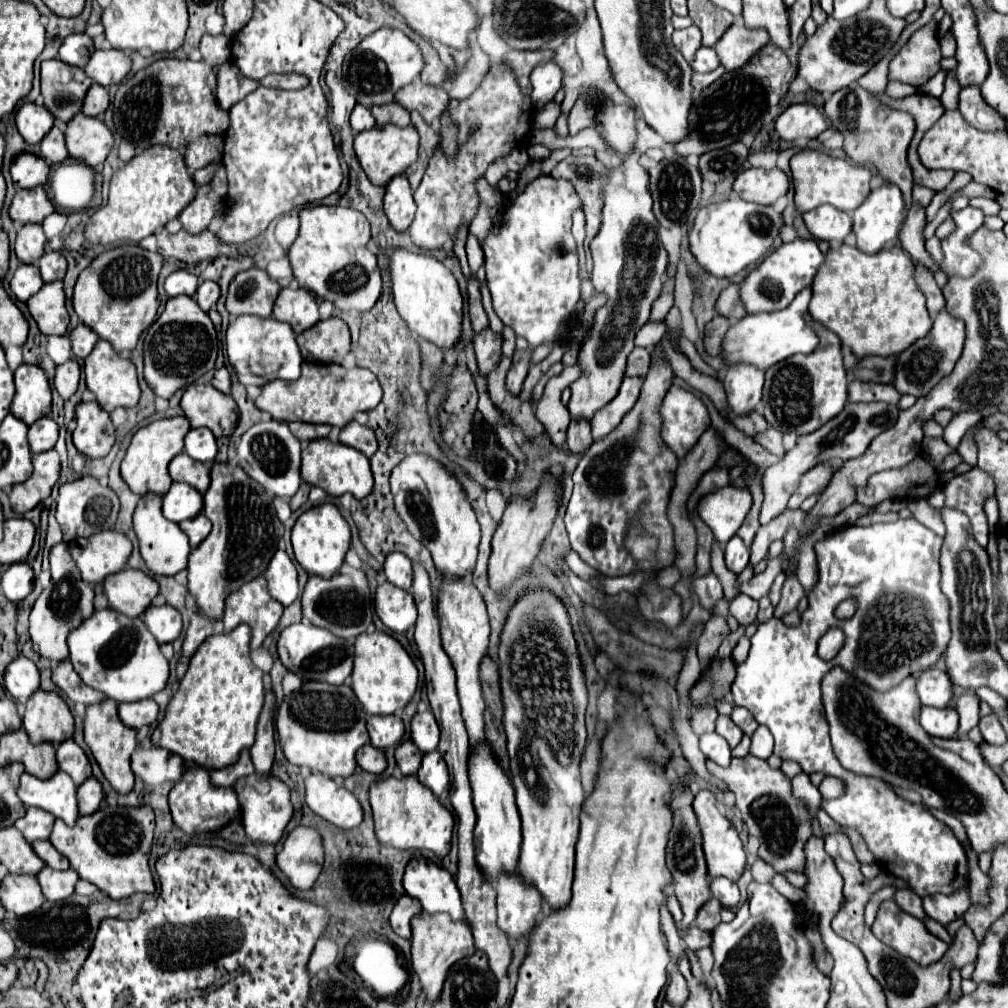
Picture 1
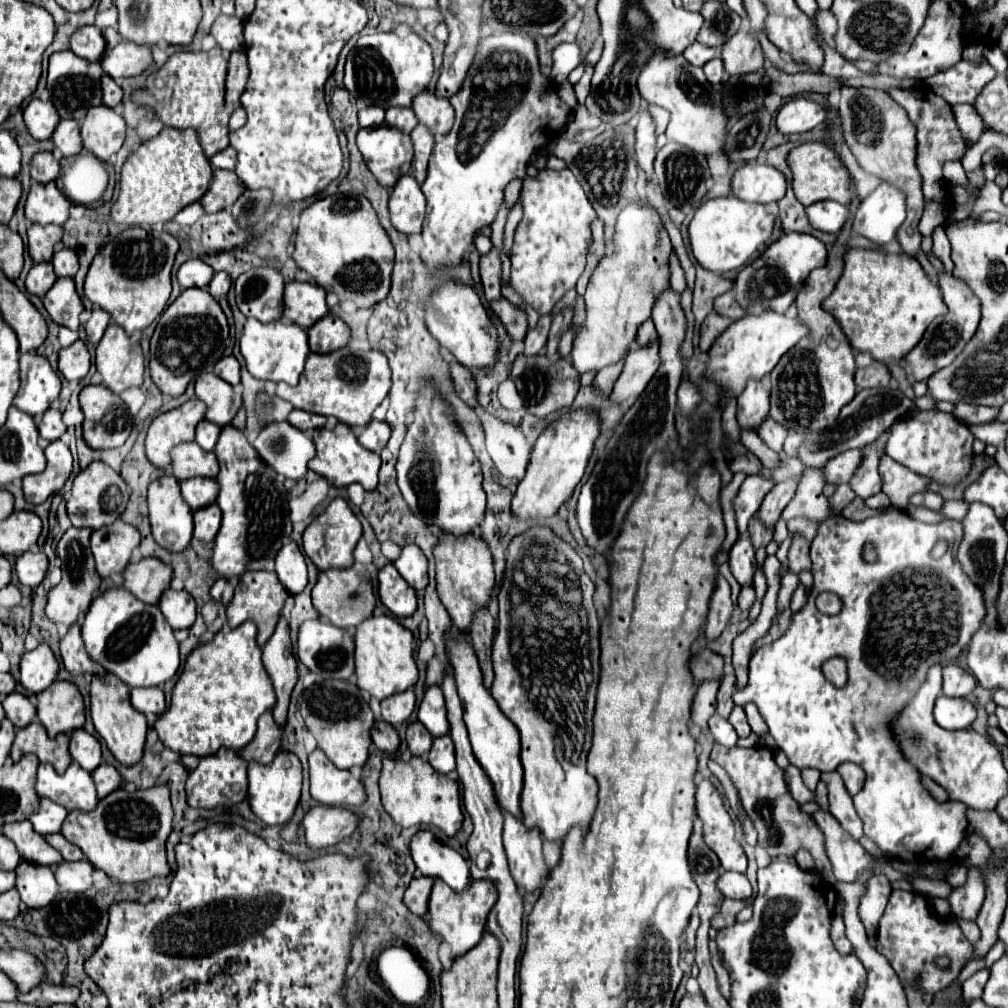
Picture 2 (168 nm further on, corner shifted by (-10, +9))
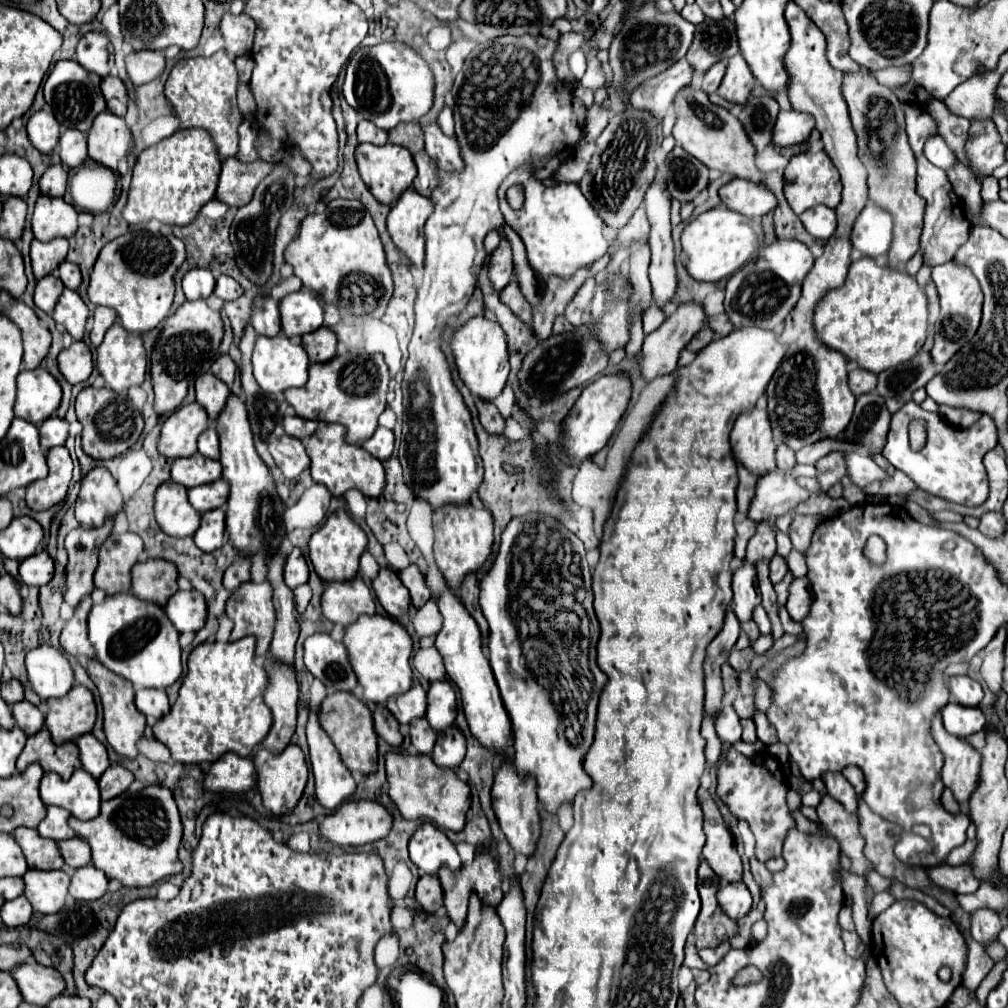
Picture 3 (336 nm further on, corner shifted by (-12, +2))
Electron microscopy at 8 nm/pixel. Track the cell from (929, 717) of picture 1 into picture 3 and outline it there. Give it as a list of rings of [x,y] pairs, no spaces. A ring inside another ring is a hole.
[[[948,702],[942,708],[942,720],[944,720],[946,730],[958,738],[976,734],[986,726],[986,718],[980,708],[968,708],[956,702]]]

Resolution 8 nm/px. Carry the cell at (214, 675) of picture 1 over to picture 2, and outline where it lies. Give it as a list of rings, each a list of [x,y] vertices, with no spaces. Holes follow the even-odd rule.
[[[246,621],[226,633],[218,631],[210,643],[196,647],[188,655],[184,669],[172,691],[170,709],[156,721],[154,729],[160,737],[160,741],[180,755],[206,757],[206,755],[212,755],[214,751],[218,751],[220,747],[240,751],[242,747],[246,747],[246,743],[250,743],[250,739],[254,739],[258,717],[262,713],[266,713],[268,709],[272,709],[274,705],[276,705],[276,693],[274,693],[272,681],[262,665],[262,651],[256,643],[256,625]]]

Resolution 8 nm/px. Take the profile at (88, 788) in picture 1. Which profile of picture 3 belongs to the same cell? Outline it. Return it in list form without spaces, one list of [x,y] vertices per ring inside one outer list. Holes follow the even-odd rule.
[[[110,766],[100,778],[100,794],[102,800],[110,800],[122,792],[126,792],[126,788],[134,782],[134,774],[130,770],[126,770],[124,766]]]

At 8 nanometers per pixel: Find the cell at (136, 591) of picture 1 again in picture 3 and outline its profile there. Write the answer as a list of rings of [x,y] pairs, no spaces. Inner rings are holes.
[[[148,558],[146,562],[138,562],[132,568],[132,594],[156,602],[158,606],[166,606],[168,598],[178,590],[178,572],[176,566],[162,558]]]

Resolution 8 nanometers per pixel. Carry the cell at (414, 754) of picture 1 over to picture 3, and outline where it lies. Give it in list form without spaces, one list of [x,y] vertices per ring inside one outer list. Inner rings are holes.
[[[416,718],[416,722],[410,722],[410,738],[414,748],[420,754],[430,754],[434,744],[436,744],[436,732],[432,730],[432,726],[428,726],[426,718]]]

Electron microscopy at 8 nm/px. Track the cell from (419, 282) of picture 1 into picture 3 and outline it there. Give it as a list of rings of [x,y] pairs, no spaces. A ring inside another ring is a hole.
[[[484,316],[468,320],[460,330],[456,330],[452,338],[452,352],[460,378],[466,382],[472,394],[476,394],[480,400],[486,402],[492,402],[502,394],[510,372],[510,364],[506,352],[506,336],[498,322],[490,322]]]

